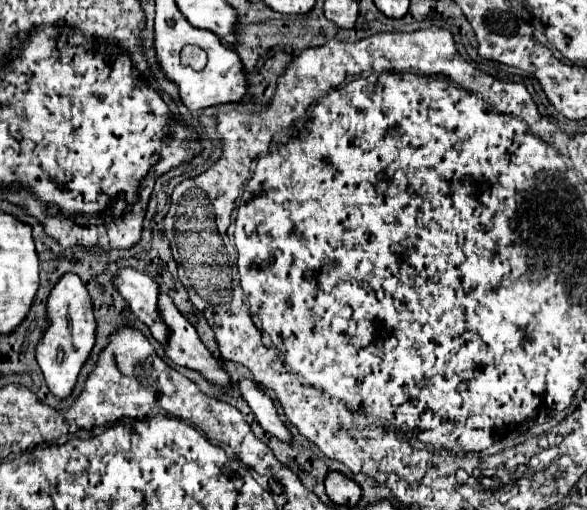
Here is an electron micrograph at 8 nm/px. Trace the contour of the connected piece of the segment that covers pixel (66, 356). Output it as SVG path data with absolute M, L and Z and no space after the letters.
M66 273L52 289L48 299L48 321L50 327L36 347L36 359L44 373L48 389L58 399L66 399L72 393L80 369L90 357L90 351L96 343L96 319L92 313L92 299L78 275Z

